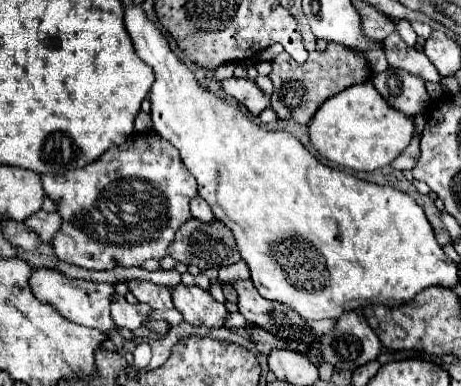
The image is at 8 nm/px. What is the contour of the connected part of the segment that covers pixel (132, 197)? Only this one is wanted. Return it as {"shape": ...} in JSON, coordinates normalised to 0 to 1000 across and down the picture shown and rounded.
{"shape":[[[319,337],[319,352],[302,352],[280,383],[236,383],[210,420],[197,420],[184,435],[150,440],[132,456],[98,451],[93,487],[102,508],[124,528],[124,549],[137,565],[137,585],[115,617],[115,648],[124,668],[189,699],[302,689],[310,674],[349,674],[354,663],[362,663],[362,637],[375,627],[375,611],[393,591],[393,580],[414,565],[410,523],[427,508],[427,472],[401,440],[384,383],[336,337]]]}

